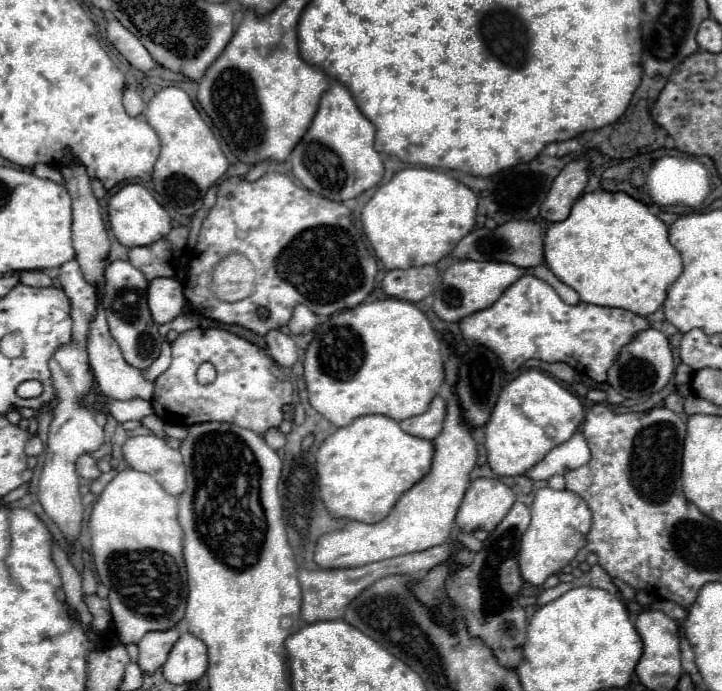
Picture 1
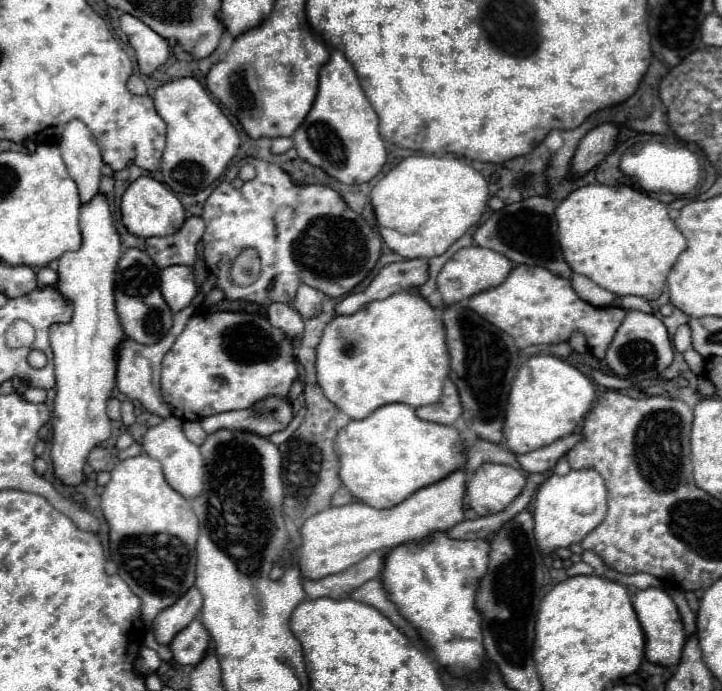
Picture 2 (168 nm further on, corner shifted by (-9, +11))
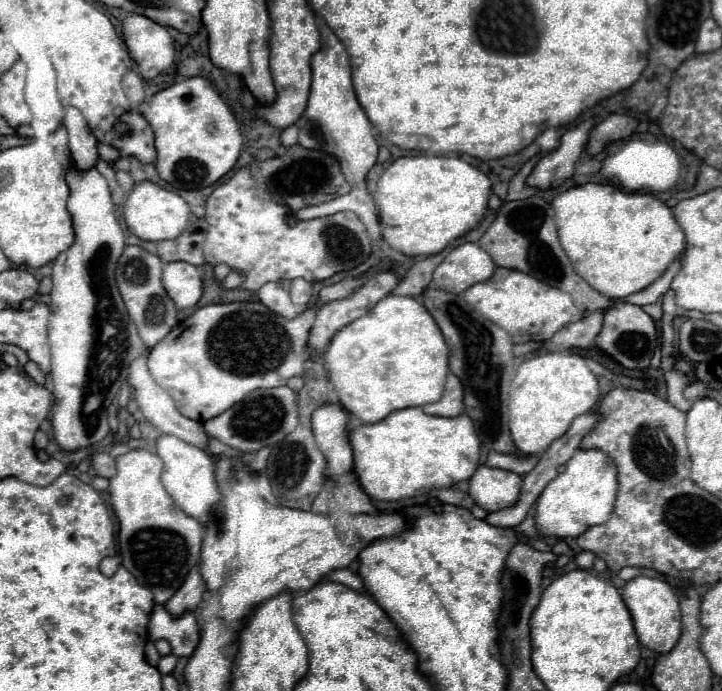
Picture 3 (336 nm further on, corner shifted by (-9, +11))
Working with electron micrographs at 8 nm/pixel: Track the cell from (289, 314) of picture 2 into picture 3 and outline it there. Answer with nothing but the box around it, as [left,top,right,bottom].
[259,282,299,318]

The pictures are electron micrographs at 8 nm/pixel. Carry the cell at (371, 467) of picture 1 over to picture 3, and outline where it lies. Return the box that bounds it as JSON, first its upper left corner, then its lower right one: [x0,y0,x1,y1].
[349,408,479,502]

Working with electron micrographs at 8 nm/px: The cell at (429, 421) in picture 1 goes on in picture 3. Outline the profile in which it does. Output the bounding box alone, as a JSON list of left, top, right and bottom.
[423,374,463,416]

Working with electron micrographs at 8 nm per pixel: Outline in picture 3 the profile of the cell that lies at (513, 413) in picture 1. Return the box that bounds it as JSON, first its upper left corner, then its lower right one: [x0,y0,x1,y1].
[509,352,599,454]

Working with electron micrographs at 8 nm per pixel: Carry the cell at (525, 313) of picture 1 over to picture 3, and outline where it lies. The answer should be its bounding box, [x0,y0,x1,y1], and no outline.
[463,268,581,344]

